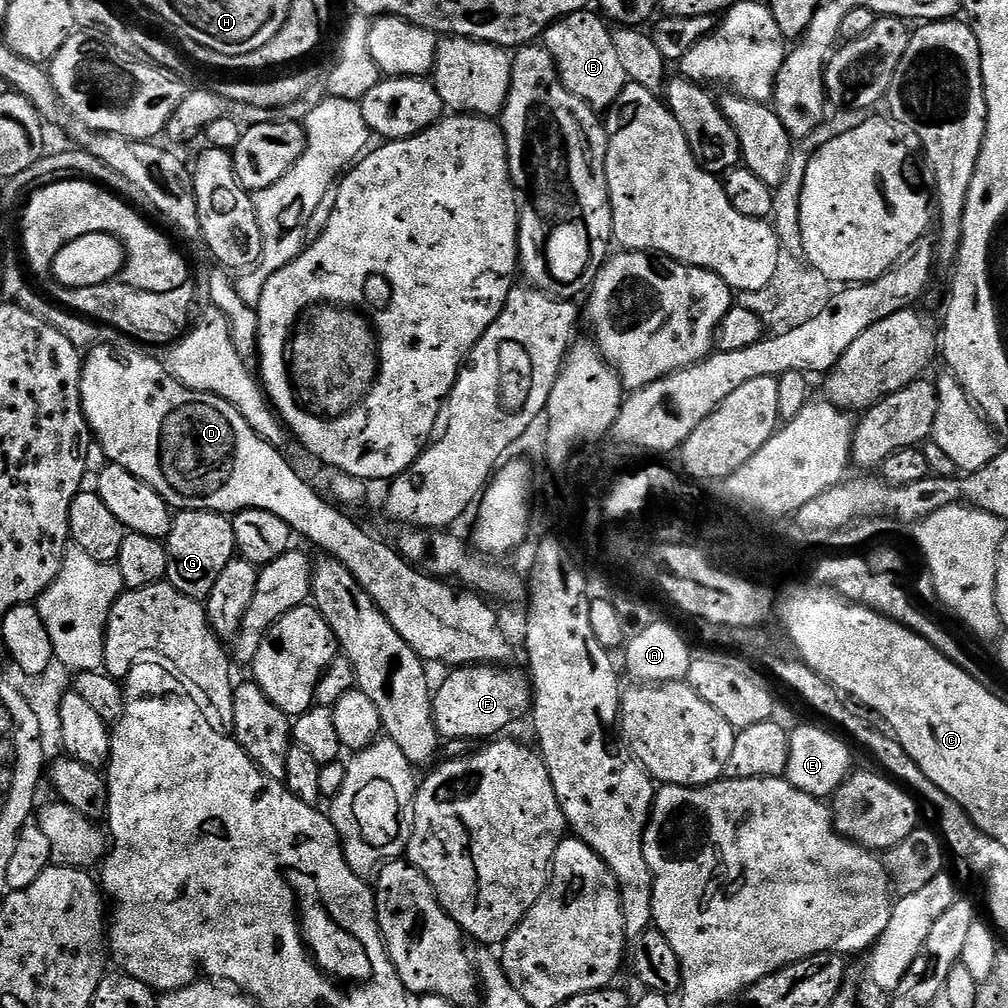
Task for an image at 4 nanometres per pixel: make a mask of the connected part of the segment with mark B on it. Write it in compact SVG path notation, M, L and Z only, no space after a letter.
M595 11L593 12L575 12L551 24L543 34L542 47L550 54L550 58L554 58L556 70L566 90L582 98L600 114L611 108L618 94L622 94L625 84L629 83L629 78L626 70L622 70L618 50L614 50L609 25Z

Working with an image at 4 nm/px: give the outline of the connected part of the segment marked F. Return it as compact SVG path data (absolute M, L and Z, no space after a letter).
M469 664L467 666L456 666L451 669L452 672L448 677L445 678L444 681L441 682L440 685L435 685L434 695L432 698L432 717L434 718L434 722L436 723L436 729L439 730L441 737L445 741L448 740L480 740L476 742L484 742L489 738L496 738L501 735L500 732L503 728L508 728L511 726L515 720L520 720L529 715L530 705L532 703L532 685L530 683L529 677L525 675L523 671L519 672L516 668L508 668L512 666L497 666L495 664Z

